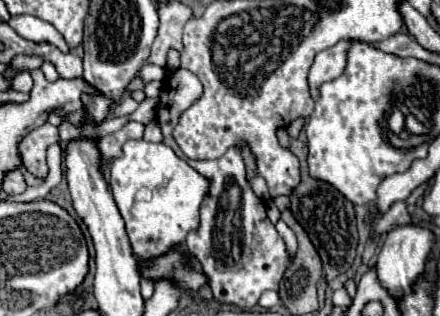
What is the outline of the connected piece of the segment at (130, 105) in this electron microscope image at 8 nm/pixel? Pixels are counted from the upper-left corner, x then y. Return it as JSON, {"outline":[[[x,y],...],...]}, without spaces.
{"outline":[[[126,96],[124,100],[120,100],[120,104],[114,108],[114,112],[116,112],[116,116],[124,116],[124,114],[134,112],[136,108],[138,108],[138,102],[134,102],[132,96]]]}

